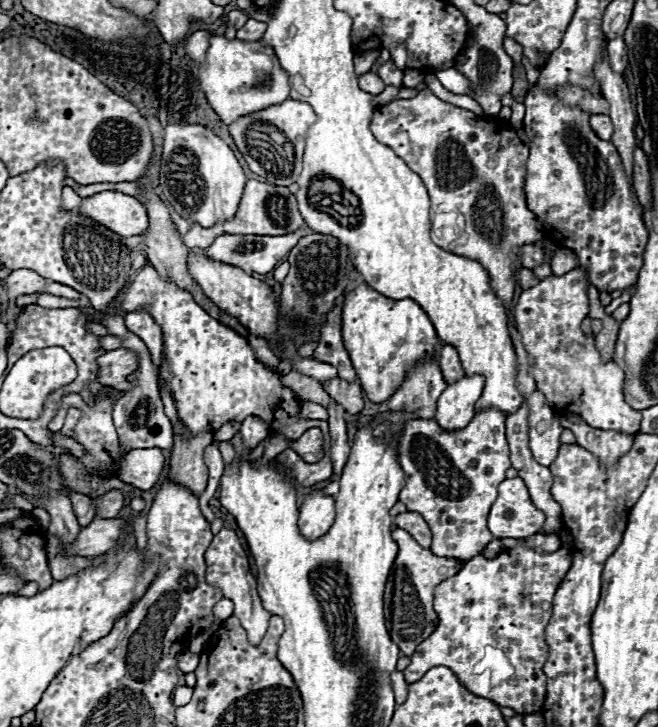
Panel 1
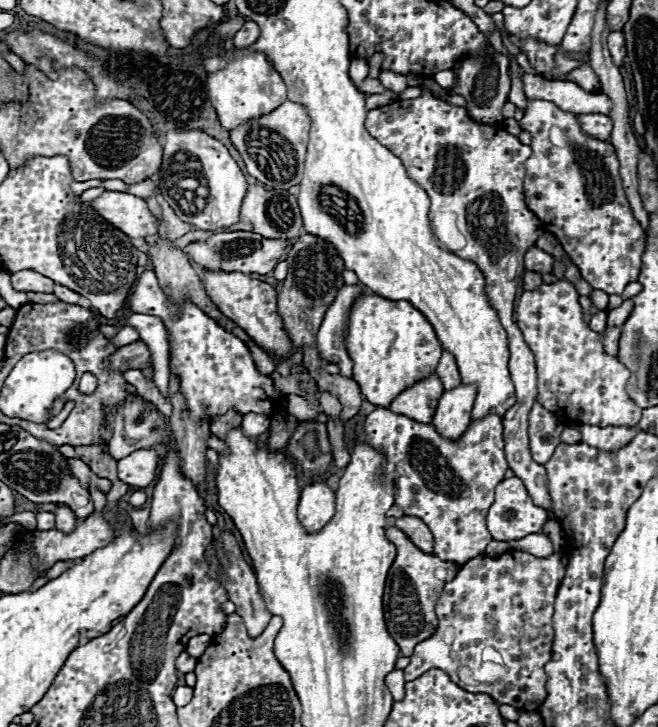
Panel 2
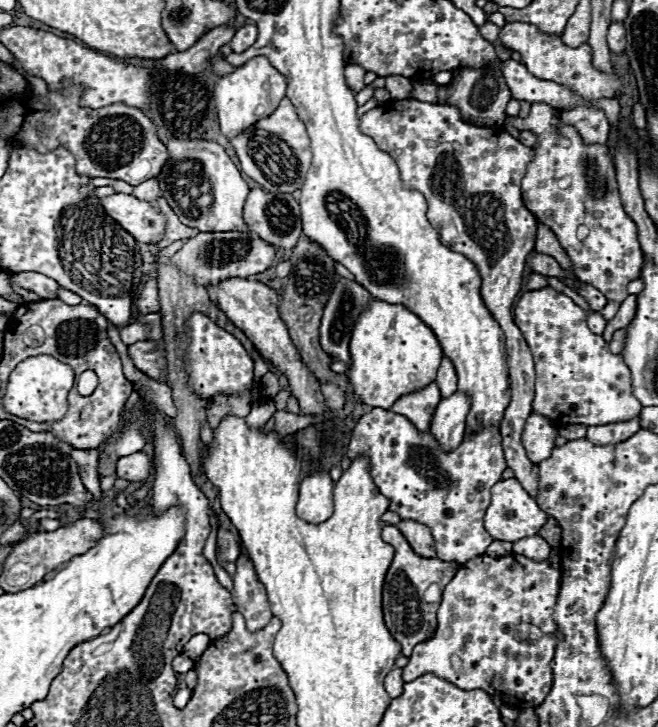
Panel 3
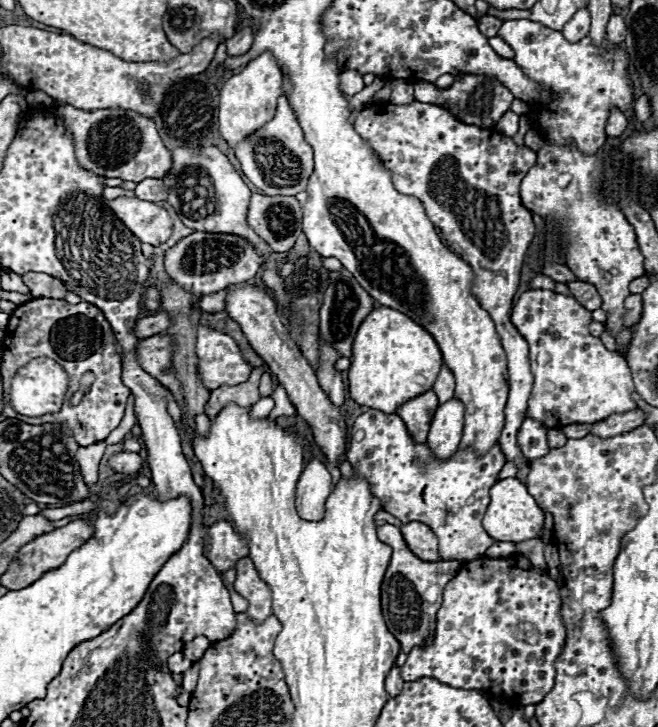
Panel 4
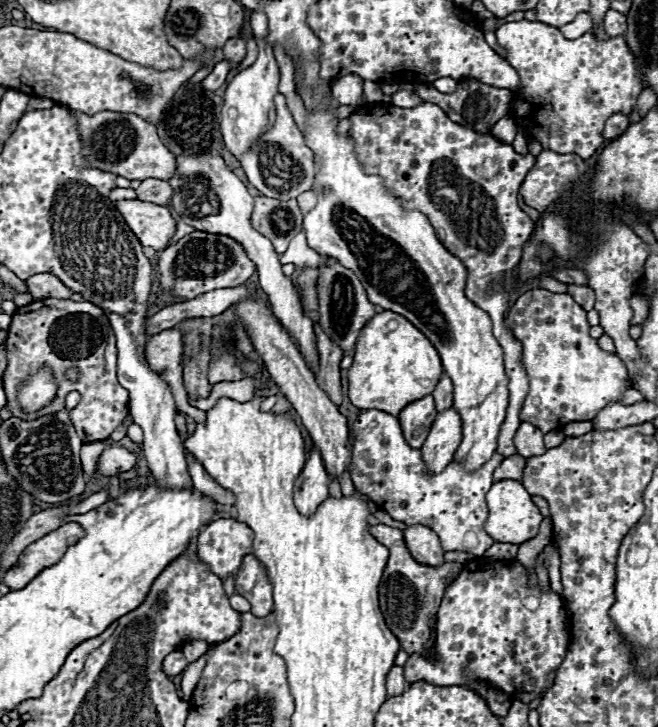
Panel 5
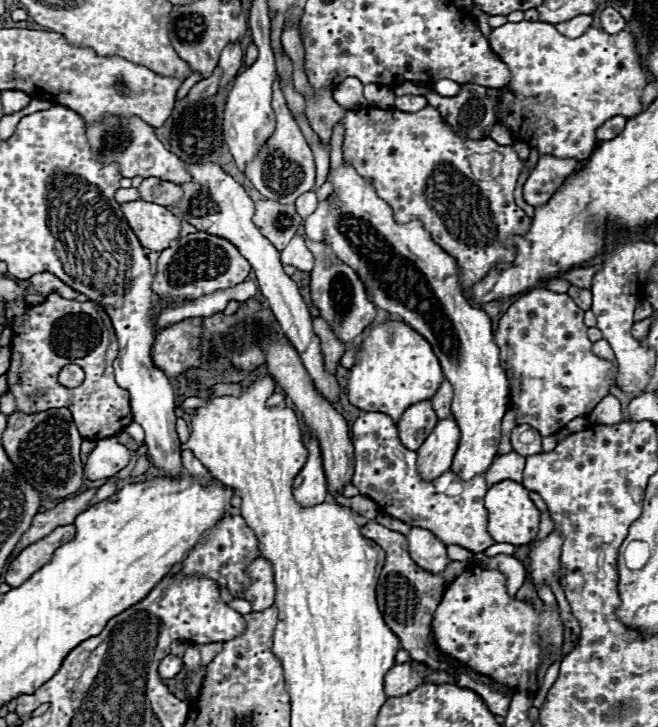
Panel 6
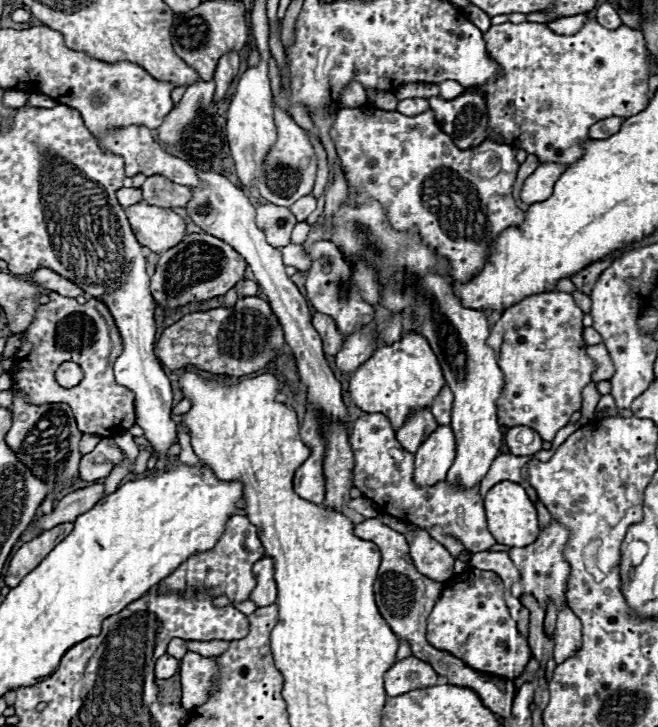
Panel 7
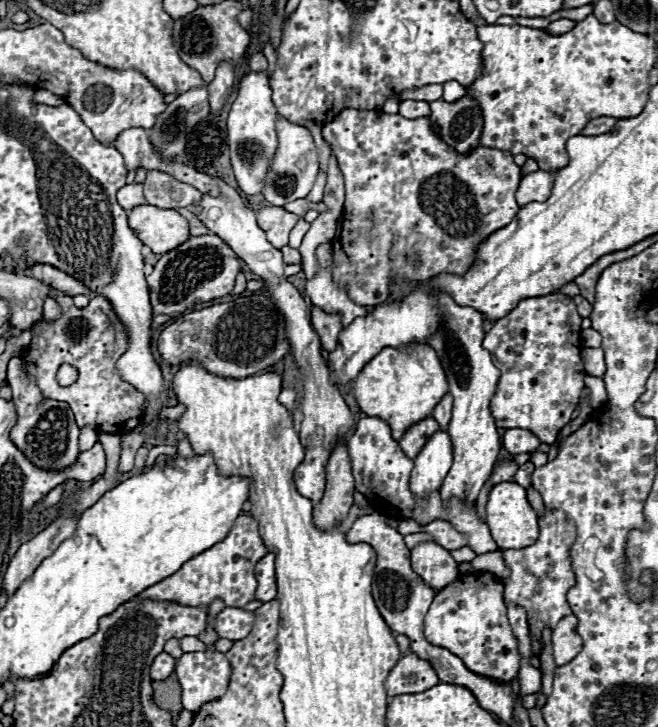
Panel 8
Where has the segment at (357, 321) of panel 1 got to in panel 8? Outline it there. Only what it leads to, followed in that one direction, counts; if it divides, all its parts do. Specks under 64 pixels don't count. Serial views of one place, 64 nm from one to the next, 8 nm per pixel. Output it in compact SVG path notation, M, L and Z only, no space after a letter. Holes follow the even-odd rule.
M412 342L402 348L380 350L354 378L352 390L360 410L386 420L392 428L392 436L400 440L408 426L432 414L436 402L448 392L448 382L436 352L424 342Z

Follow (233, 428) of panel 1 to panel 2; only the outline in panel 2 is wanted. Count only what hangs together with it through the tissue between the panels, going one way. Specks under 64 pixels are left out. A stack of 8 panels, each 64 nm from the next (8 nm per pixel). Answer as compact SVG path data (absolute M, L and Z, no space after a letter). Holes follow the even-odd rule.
M228 412L228 414L220 416L220 418L216 418L216 420L210 424L210 430L212 430L212 434L214 434L216 438L226 438L226 436L228 436L228 430L236 428L240 422L242 422L242 416L240 416L240 414Z

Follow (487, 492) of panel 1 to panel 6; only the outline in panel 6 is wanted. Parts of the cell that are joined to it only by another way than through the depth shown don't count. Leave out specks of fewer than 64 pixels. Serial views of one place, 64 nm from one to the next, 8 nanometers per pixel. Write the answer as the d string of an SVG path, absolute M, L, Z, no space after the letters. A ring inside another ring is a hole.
M382 412L360 414L360 418L352 424L352 444L356 460L352 484L360 490L360 494L372 498L382 512L406 522L408 526L432 530L446 546L462 546L474 554L482 554L494 544L492 536L486 530L486 474L478 474L472 480L462 480L456 472L448 470L432 482L422 480L416 466L416 452L408 450L400 442L394 420Z

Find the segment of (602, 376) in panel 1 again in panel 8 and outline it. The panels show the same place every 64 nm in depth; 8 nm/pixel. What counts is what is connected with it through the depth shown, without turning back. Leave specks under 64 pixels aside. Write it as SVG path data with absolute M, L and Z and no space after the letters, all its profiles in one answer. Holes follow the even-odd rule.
M548 294L538 298L522 300L514 310L504 318L496 320L492 330L484 336L484 348L490 350L500 368L500 382L496 396L490 402L492 416L500 428L524 428L540 438L544 444L554 444L562 426L570 422L572 412L578 408L580 392L584 388L584 360L582 360L582 342L580 342L580 324L582 316L576 310L576 304L566 294Z

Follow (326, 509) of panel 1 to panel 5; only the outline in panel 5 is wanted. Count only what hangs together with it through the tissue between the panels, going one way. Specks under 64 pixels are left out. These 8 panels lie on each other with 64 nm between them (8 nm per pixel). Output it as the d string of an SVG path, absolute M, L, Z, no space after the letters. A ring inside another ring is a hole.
M314 448L310 452L310 458L306 460L306 466L294 482L294 502L298 512L304 516L312 516L318 510L318 506L330 496L328 484L330 476L324 468L318 448Z

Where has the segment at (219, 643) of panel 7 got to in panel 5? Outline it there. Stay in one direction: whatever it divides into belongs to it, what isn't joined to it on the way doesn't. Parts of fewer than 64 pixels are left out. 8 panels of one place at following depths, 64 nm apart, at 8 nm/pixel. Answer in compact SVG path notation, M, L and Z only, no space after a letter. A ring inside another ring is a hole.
M206 656L198 658L196 662L192 662L192 664L184 670L184 674L182 674L182 692L184 692L182 698L184 698L184 700L188 700L188 698L192 696L194 688L196 688L196 682L200 680L200 674L202 674L204 664L206 664Z

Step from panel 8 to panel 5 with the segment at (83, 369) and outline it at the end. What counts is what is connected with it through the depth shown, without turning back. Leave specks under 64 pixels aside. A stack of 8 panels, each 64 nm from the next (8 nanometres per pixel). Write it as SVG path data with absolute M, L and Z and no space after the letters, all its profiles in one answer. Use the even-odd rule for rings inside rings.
M44 298L36 300L32 304L26 304L18 308L12 314L12 324L8 328L8 338L4 342L6 346L6 358L8 366L2 374L2 382L8 408L12 416L24 418L24 420L36 420L42 416L52 416L60 410L66 410L64 398L70 392L80 392L80 404L68 412L78 438L84 444L106 440L110 432L114 432L128 414L128 390L118 384L116 378L116 340L114 332L110 328L108 318L104 312L94 306L92 302L72 302L72 300L58 300L58 298ZM48 364L52 372L58 378L58 396L56 400L38 412L22 412L16 400L16 388L20 382L28 380L30 374L36 372L36 368L42 368ZM78 368L80 378L76 382L70 382L66 378L66 370Z

